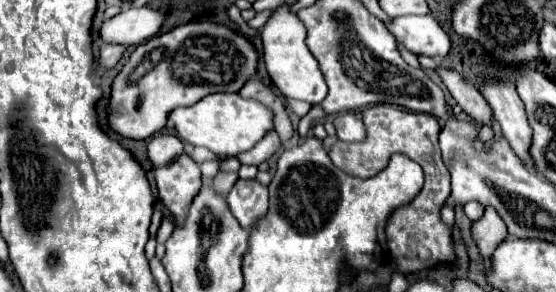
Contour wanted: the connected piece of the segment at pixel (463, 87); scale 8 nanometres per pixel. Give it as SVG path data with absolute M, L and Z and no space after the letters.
M438 68L438 74L442 78L442 82L446 84L446 88L450 90L450 94L456 98L458 106L480 126L492 126L492 110L488 106L488 102L484 100L484 96L470 84L466 82L458 72L454 70L444 70Z

